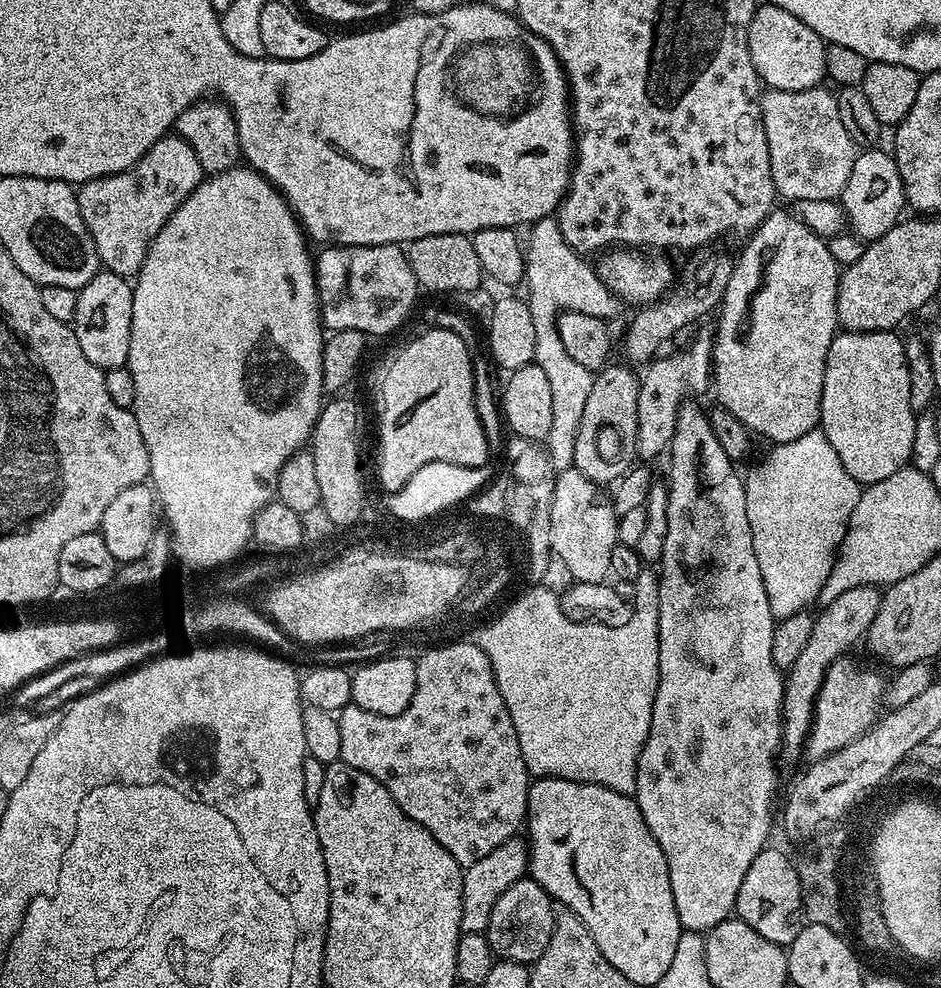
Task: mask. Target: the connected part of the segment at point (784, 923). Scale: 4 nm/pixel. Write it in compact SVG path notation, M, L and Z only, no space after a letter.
M766 846L758 858L750 862L750 870L746 870L746 878L742 878L742 887L738 890L734 912L738 919L746 922L746 926L758 930L762 938L770 938L770 942L787 946L798 938L802 927L800 879L793 857L772 847Z

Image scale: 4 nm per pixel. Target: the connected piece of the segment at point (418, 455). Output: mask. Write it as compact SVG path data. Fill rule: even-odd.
M429 327L429 332L424 332L421 336L416 336L392 361L388 364L388 369L384 372L384 381L380 384L380 461L376 464L376 476L380 479L380 484L385 488L385 493L401 491L406 482L410 481L422 466L432 462L456 463L464 467L482 467L489 463L488 459L488 436L484 433L484 424L480 421L480 412L476 409L476 384L472 381L472 352L464 344L458 334L451 333L450 330Z

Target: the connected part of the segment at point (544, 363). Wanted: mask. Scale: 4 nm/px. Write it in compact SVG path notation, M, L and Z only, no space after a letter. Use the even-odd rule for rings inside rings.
M555 215L542 218L536 224L531 225L529 236L526 236L526 247L524 249L524 280L528 284L528 309L530 318L534 318L534 354L536 359L534 363L542 366L546 378L550 378L550 399L554 401L554 419L550 421L553 430L559 428L569 428L575 430L582 421L582 412L585 409L586 398L589 397L594 372L580 366L574 362L566 349L562 346L562 340L559 338L558 326L556 325L557 317L561 312L577 311L579 314L596 315L598 318L607 321L610 316L616 316L622 309L622 301L610 291L605 284L600 281L600 275L596 272L595 267L590 263L587 264L585 257L581 253L575 252L562 238L562 230L558 226Z

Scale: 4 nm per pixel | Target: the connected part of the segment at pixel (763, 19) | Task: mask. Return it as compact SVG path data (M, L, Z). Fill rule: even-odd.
M770 2L757 7L748 27L748 49L754 70L768 88L778 90L810 90L823 85L826 70L826 42L806 22L794 18Z

